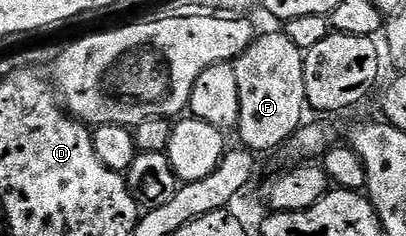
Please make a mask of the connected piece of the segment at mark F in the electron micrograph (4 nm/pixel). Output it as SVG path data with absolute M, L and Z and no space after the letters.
M283 32L277 34L265 34L254 37L253 43L245 49L232 63L235 72L235 81L239 83L239 120L236 133L241 133L240 145L250 152L257 150L273 150L290 141L301 129L306 121L307 103L305 101L305 89L303 88L303 64L305 56L303 51Z

